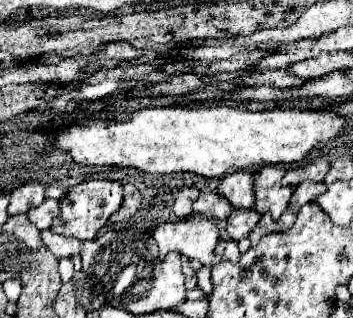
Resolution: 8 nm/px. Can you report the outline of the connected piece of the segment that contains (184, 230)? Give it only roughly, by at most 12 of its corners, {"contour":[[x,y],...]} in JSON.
{"contour":[[194,215],[162,223],[152,237],[160,259],[168,251],[210,268],[223,260],[216,223]]}

